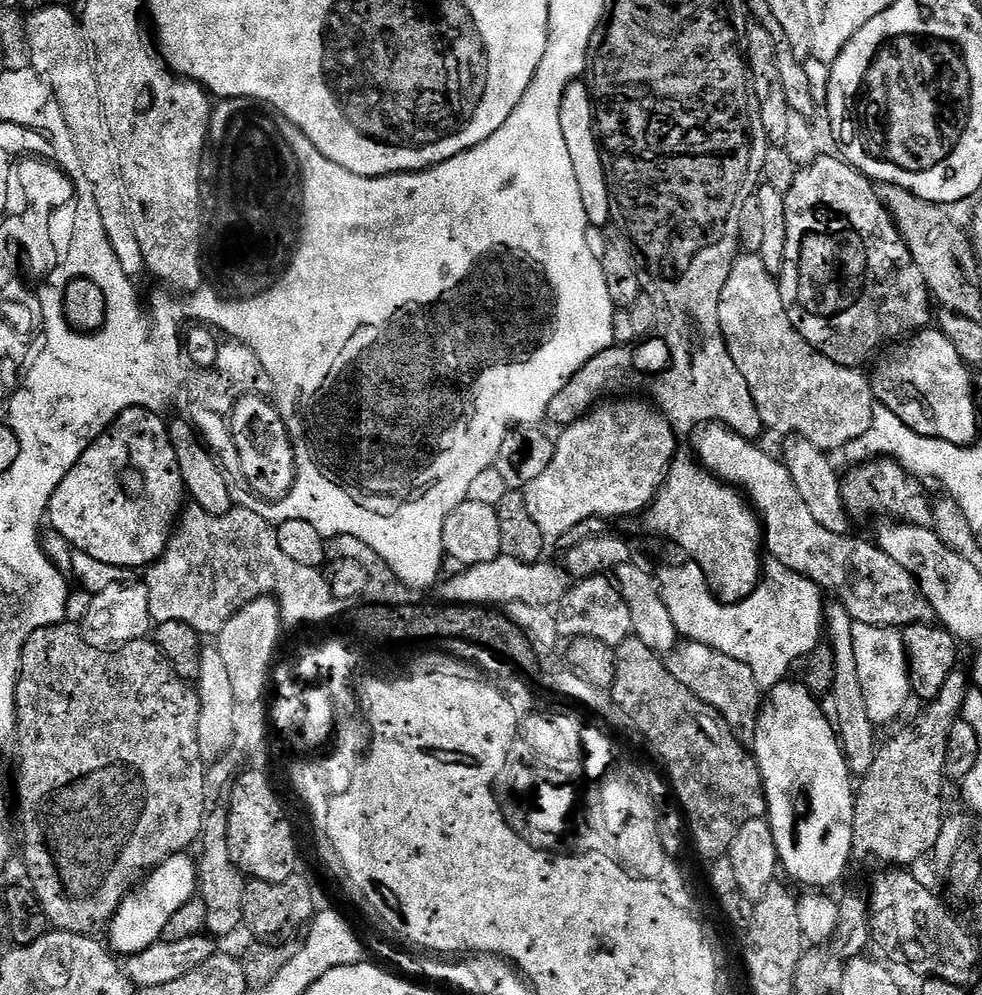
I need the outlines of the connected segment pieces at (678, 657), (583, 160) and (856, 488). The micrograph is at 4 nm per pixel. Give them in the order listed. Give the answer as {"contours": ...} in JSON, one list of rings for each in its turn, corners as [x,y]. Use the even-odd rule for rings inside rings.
{"contours":[[[[681,643],[667,653],[666,663],[670,674],[678,678],[702,702],[706,702],[714,711],[719,712],[725,720],[755,721],[760,714],[762,689],[754,678],[750,666],[714,650],[708,644]]],[[[573,82],[562,94],[561,122],[570,158],[574,161],[574,174],[578,177],[578,188],[582,190],[582,204],[586,206],[586,218],[596,230],[607,229],[608,219],[614,216],[614,199],[610,191],[609,169],[602,151],[602,141],[596,126],[596,110],[587,83]]],[[[881,458],[869,460],[853,467],[852,473],[843,477],[840,493],[843,494],[844,507],[851,517],[856,518],[860,512],[873,508],[881,512],[884,518],[899,518],[909,524],[927,527],[933,519],[931,501],[920,493],[921,481],[903,467],[898,461]]]]}

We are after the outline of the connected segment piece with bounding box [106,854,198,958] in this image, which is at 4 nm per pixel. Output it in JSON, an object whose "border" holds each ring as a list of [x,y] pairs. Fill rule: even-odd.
{"border":[[[188,854],[168,857],[122,901],[106,929],[107,943],[113,953],[124,958],[137,956],[142,950],[161,943],[171,916],[197,895],[198,864],[190,857]]]}

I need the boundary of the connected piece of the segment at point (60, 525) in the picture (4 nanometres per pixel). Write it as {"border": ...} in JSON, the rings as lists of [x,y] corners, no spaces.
{"border":[[[131,408],[130,410],[126,410],[111,424],[107,432],[103,432],[100,435],[100,439],[95,440],[86,449],[82,454],[82,458],[78,458],[74,470],[70,470],[70,474],[66,474],[66,478],[58,486],[54,498],[48,503],[47,519],[51,529],[64,536],[75,551],[85,552],[90,558],[96,558],[98,562],[104,562],[110,567],[131,568],[133,570],[139,570],[141,568],[141,570],[144,570],[155,564],[163,556],[164,551],[168,549],[168,542],[172,539],[172,533],[177,527],[178,517],[181,515],[182,509],[186,504],[186,489],[184,479],[182,478],[182,470],[178,466],[176,446],[172,443],[172,439],[168,433],[166,420],[163,420],[160,416],[163,415],[159,411],[149,410],[147,408]]]}

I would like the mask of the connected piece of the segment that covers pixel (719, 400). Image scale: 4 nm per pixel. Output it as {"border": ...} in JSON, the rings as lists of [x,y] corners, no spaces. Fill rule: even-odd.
{"border":[[[703,340],[700,342],[700,350],[700,360],[704,360],[704,364],[700,364],[696,372],[688,372],[688,368],[684,368],[684,372],[680,372],[680,368],[672,372],[672,367],[664,368],[664,364],[668,364],[672,356],[676,356],[676,360],[688,360],[688,356],[680,356],[680,352],[668,352],[668,348],[660,348],[660,344],[644,342],[644,352],[636,356],[636,372],[632,372],[632,346],[610,347],[602,354],[590,358],[590,362],[586,362],[586,366],[578,370],[566,386],[562,386],[554,402],[550,402],[547,419],[557,420],[560,426],[567,426],[588,415],[605,398],[632,394],[635,388],[641,388],[653,396],[651,399],[655,407],[667,416],[677,430],[696,430],[711,423],[722,424],[739,436],[755,441],[756,435],[765,431],[765,426],[750,394],[750,386],[746,386],[746,378],[742,378],[742,370],[738,370],[738,366],[734,366],[734,358],[730,358],[728,343],[725,340],[714,340],[712,348],[708,348]],[[652,356],[656,356],[656,368],[652,368]]]}

